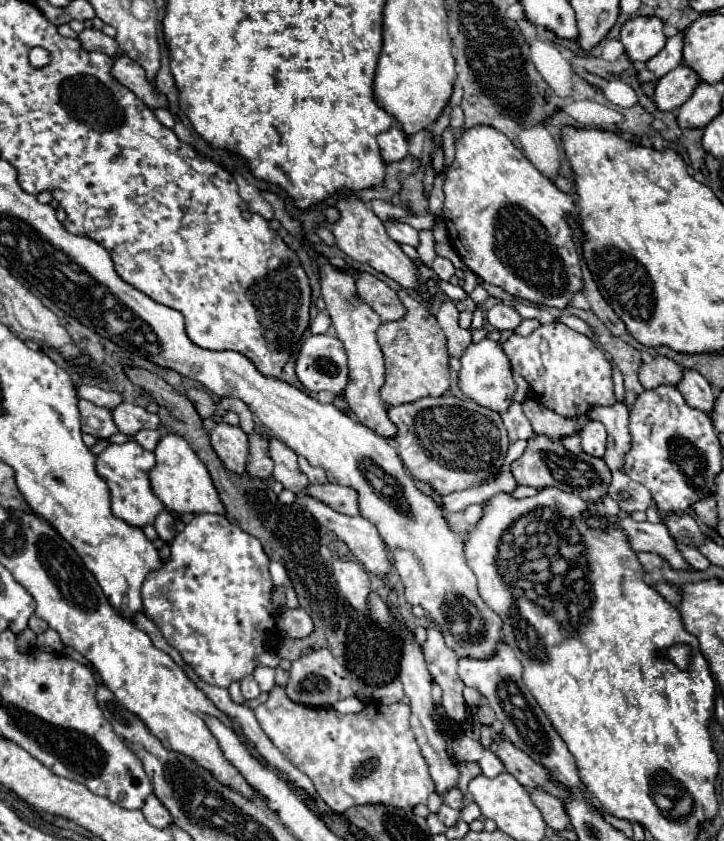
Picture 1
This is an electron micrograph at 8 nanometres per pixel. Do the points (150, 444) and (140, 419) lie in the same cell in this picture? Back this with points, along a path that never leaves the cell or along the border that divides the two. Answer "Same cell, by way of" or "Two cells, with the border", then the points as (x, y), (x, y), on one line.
Two cells, with the border (133, 438), (133, 436), (136, 435), (138, 431), (161, 428)

